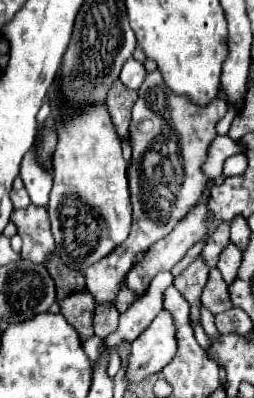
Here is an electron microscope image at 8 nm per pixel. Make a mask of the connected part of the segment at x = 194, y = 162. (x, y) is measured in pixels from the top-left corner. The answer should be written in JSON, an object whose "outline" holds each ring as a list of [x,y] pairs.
{"outline":[[[157,69],[145,77],[137,93],[139,99],[133,105],[133,117],[129,125],[133,147],[133,165],[129,171],[133,227],[127,243],[123,243],[115,255],[107,255],[107,259],[93,263],[85,271],[87,289],[97,305],[115,303],[121,281],[133,267],[135,257],[147,251],[155,241],[169,235],[173,227],[185,217],[189,207],[199,201],[203,189],[211,181],[203,173],[203,163],[207,161],[211,141],[217,137],[215,125],[227,113],[227,103],[219,97],[207,107],[195,107],[187,99],[171,93]]]}

